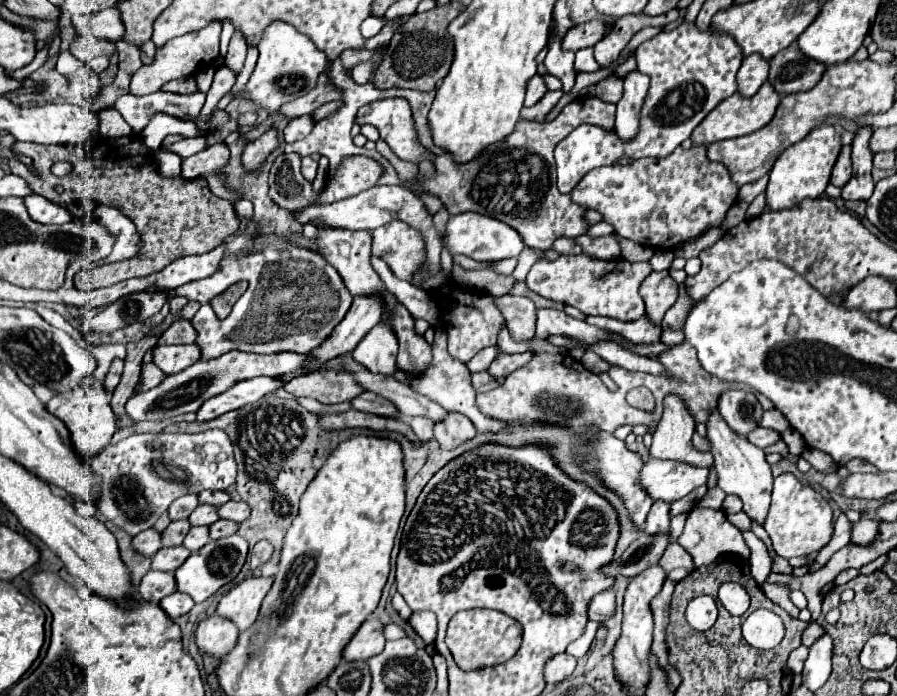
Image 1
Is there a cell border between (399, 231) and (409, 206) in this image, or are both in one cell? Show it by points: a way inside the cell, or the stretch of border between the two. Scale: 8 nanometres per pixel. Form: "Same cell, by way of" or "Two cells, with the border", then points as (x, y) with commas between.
Two cells, with the border (372, 233), (376, 228), (392, 220), (401, 220), (412, 226), (412, 228), (419, 230), (425, 240), (427, 254), (425, 270)

